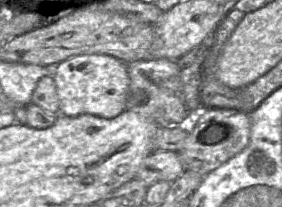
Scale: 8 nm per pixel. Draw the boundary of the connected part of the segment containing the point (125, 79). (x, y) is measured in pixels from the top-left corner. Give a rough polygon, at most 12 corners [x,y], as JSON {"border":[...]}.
{"border":[[109,55],[59,63],[59,115],[126,109],[128,65]]}

